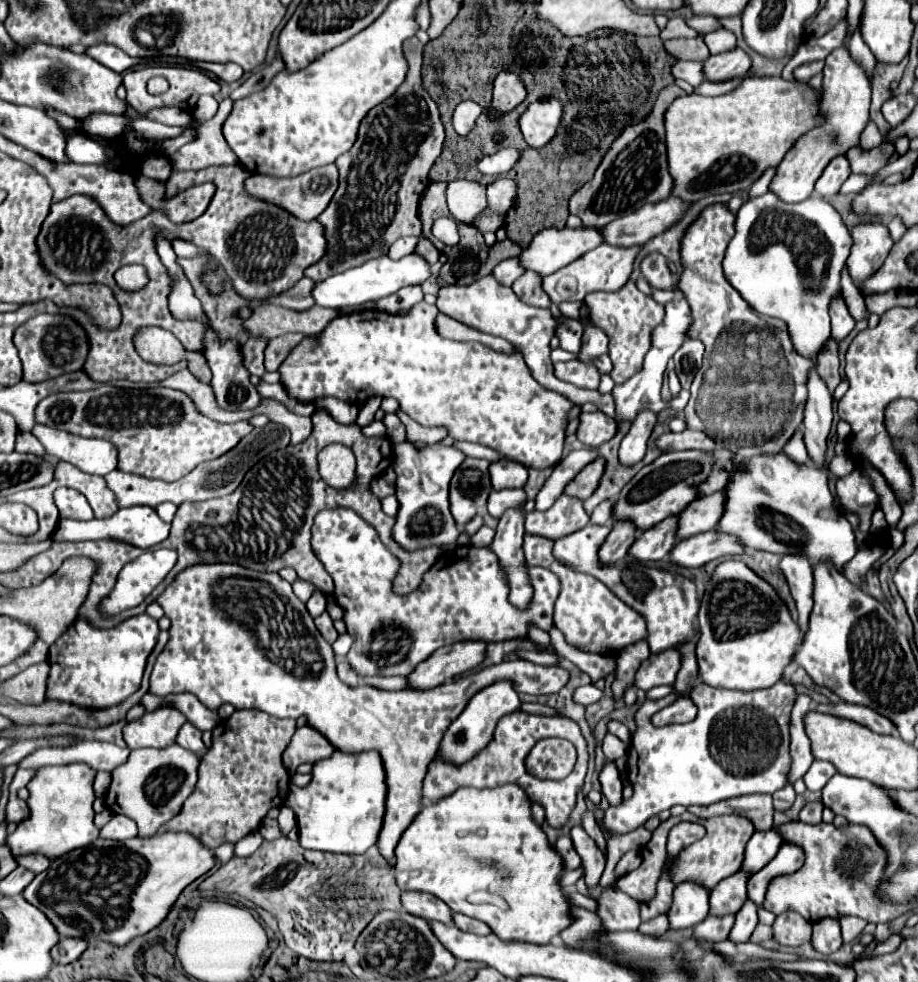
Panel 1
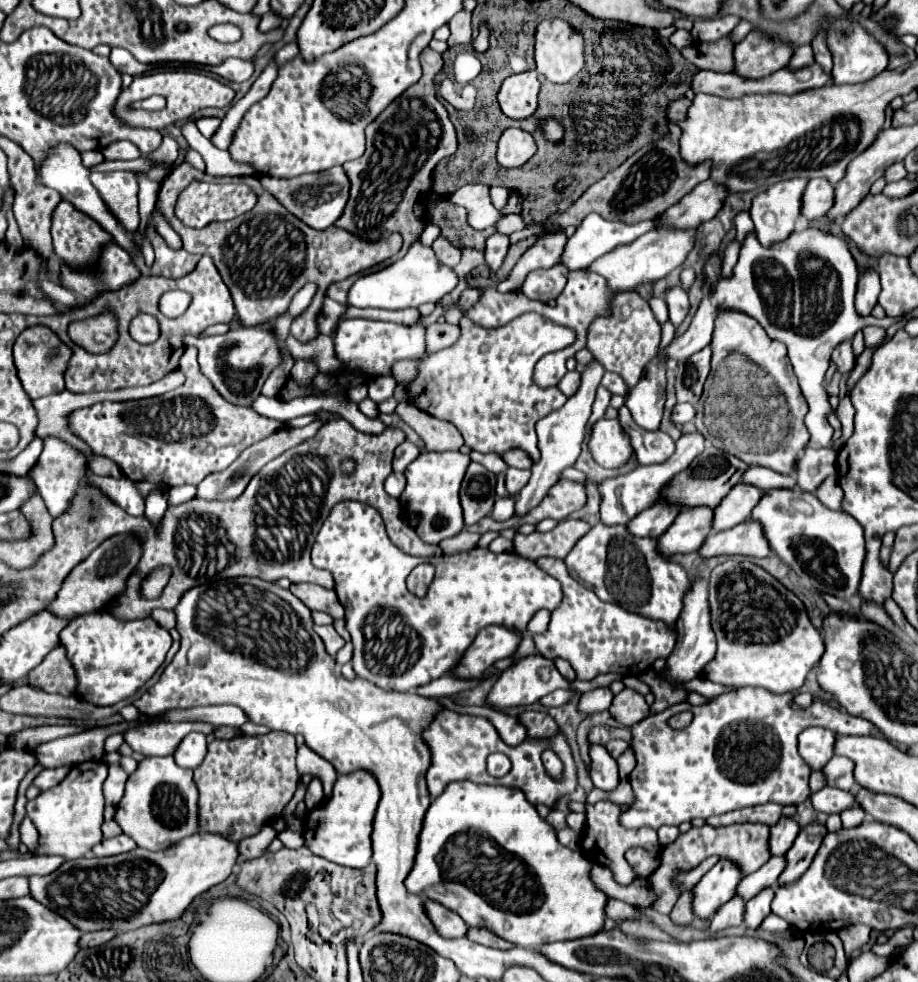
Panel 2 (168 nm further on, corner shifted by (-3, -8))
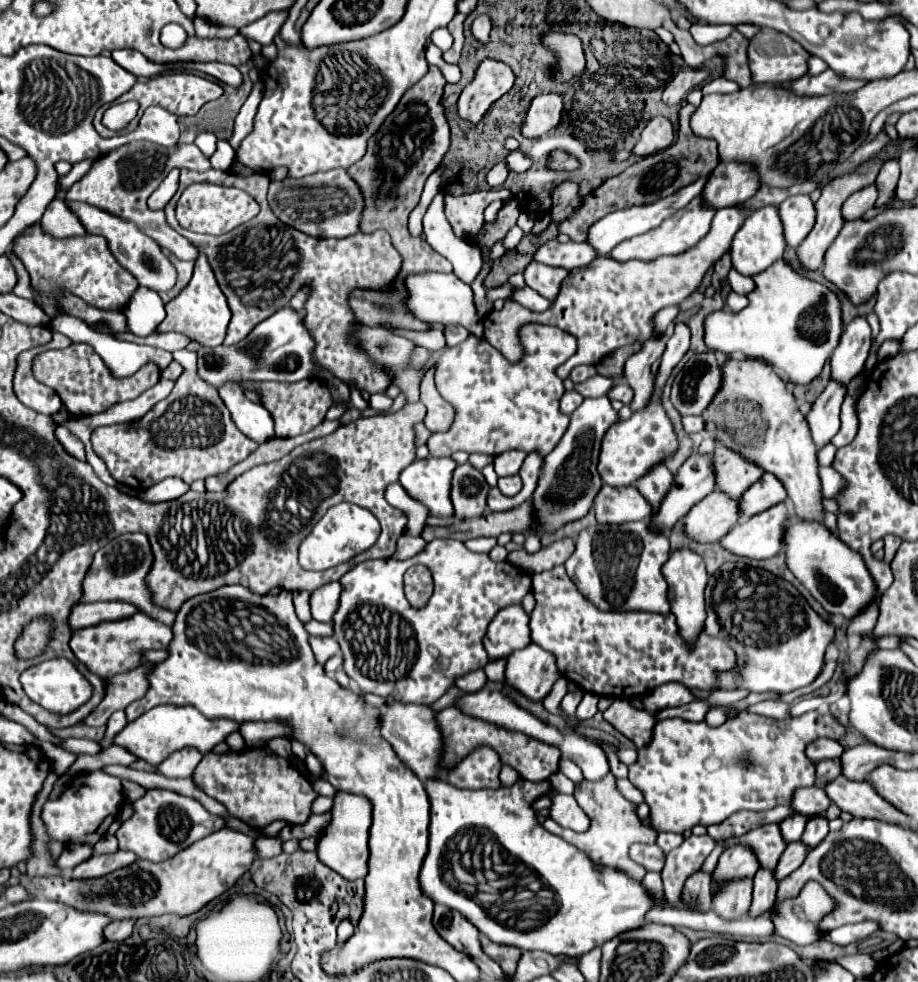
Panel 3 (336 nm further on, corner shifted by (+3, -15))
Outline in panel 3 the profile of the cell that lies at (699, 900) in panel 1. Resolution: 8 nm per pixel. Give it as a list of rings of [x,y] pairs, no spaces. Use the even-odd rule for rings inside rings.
[[[736,844],[728,846],[718,860],[714,870],[714,880],[722,880],[722,876],[754,876],[760,868],[760,862],[752,848]]]

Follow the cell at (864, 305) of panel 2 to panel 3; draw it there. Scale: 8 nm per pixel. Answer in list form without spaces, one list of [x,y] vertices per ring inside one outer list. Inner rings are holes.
[[[866,318],[852,320],[844,330],[838,348],[832,354],[832,374],[830,378],[842,386],[862,372],[872,346],[872,334]]]

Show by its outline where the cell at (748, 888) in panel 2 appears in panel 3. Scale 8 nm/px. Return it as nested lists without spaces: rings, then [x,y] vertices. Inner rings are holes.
[[[790,842],[786,852],[782,854],[782,860],[778,862],[776,866],[776,872],[778,872],[778,880],[782,880],[784,876],[788,876],[790,872],[794,872],[806,858],[806,854],[810,852],[810,848],[804,844],[804,842]]]

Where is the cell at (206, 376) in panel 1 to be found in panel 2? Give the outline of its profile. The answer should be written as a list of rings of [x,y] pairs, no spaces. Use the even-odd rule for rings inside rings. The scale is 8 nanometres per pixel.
[[[186,347],[186,355],[180,359],[180,371],[186,375],[186,383],[176,391],[164,393],[160,397],[138,399],[138,401],[104,401],[86,409],[72,411],[68,415],[70,431],[80,437],[94,453],[110,457],[122,469],[122,473],[132,481],[152,481],[160,487],[176,485],[198,485],[206,475],[226,469],[246,447],[272,435],[282,427],[280,421],[264,417],[254,409],[244,409],[228,403],[212,387],[212,383],[198,369],[196,347]]]

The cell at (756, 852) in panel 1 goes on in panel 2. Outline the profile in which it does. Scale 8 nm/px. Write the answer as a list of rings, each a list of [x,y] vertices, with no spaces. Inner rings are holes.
[[[782,817],[776,825],[772,825],[770,827],[770,841],[768,841],[770,855],[772,857],[784,855],[792,847],[798,831],[800,831],[798,823],[794,819],[788,819],[788,817]]]

